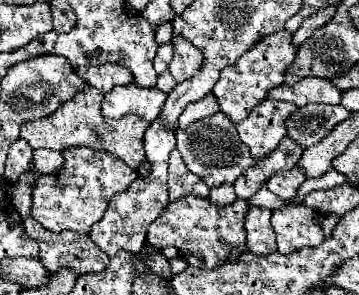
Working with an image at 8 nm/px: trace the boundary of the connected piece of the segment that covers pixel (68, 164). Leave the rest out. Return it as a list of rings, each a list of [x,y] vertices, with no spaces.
[[[72,146],[62,152],[62,158],[62,168],[36,180],[32,190],[32,218],[36,218],[52,232],[72,230],[78,234],[90,234],[92,224],[104,216],[112,196],[128,190],[138,174],[132,172],[126,162],[112,158],[112,154],[104,154],[92,148]]]

